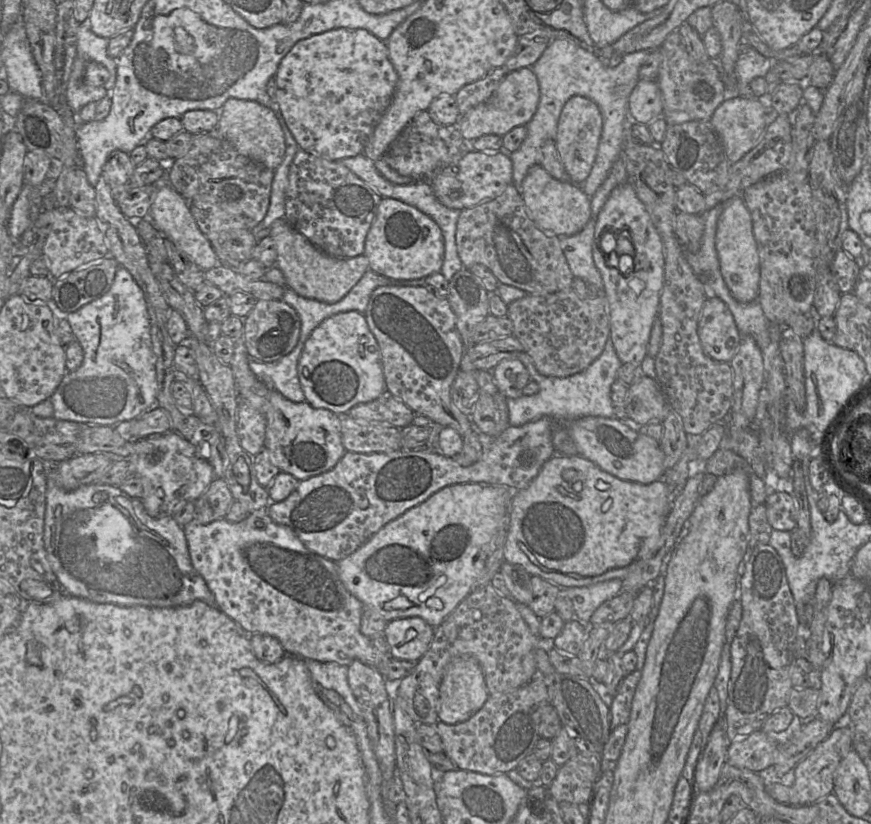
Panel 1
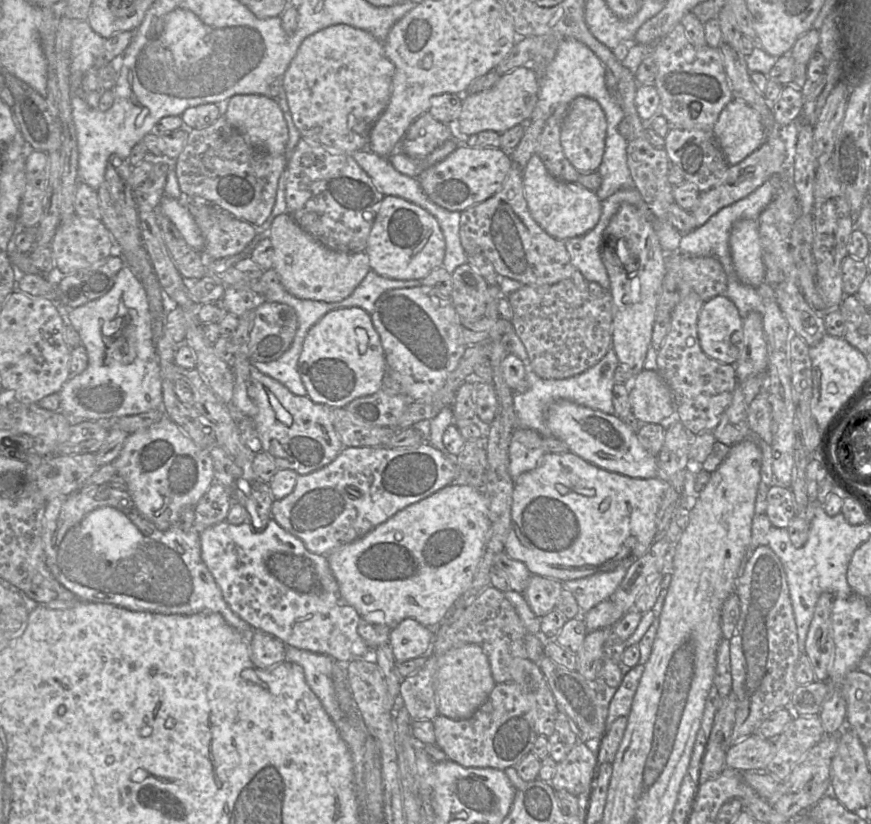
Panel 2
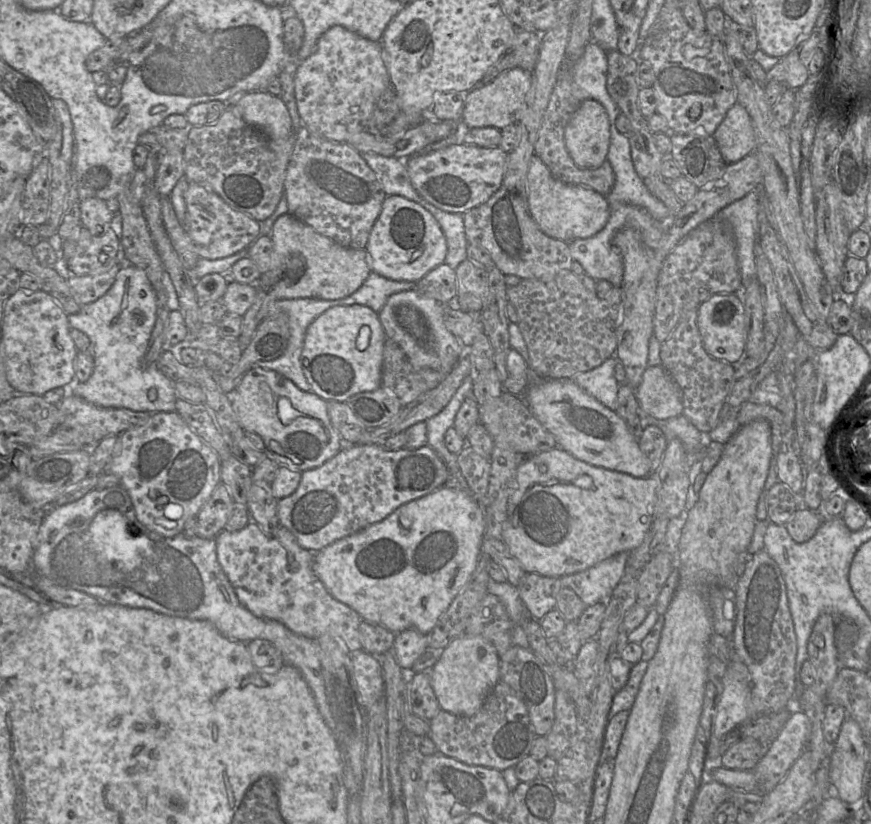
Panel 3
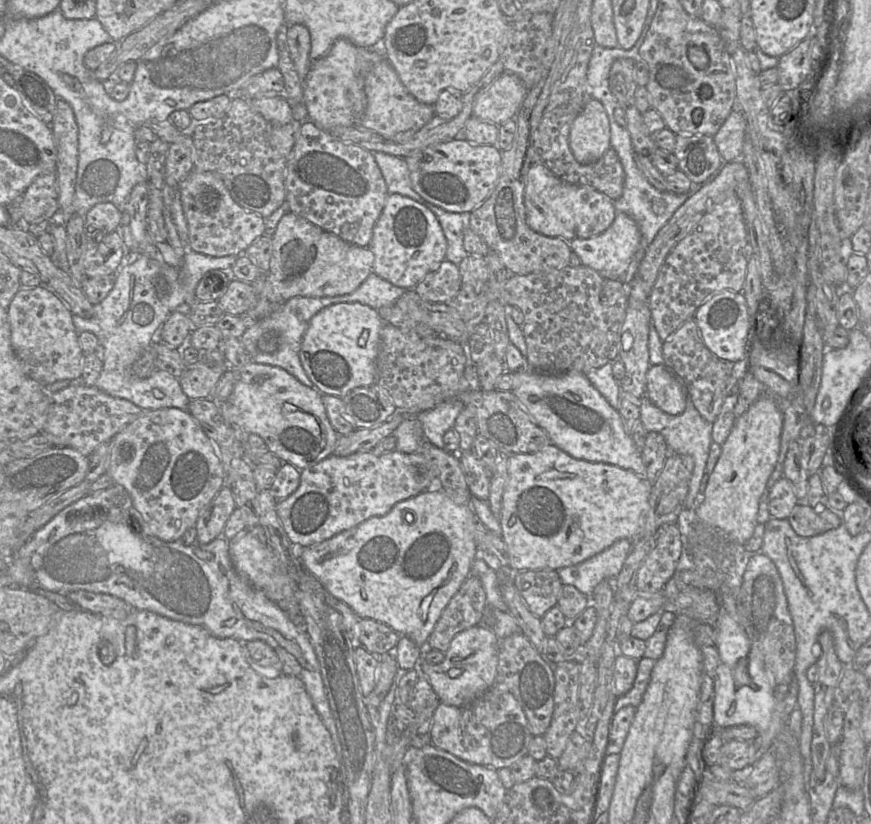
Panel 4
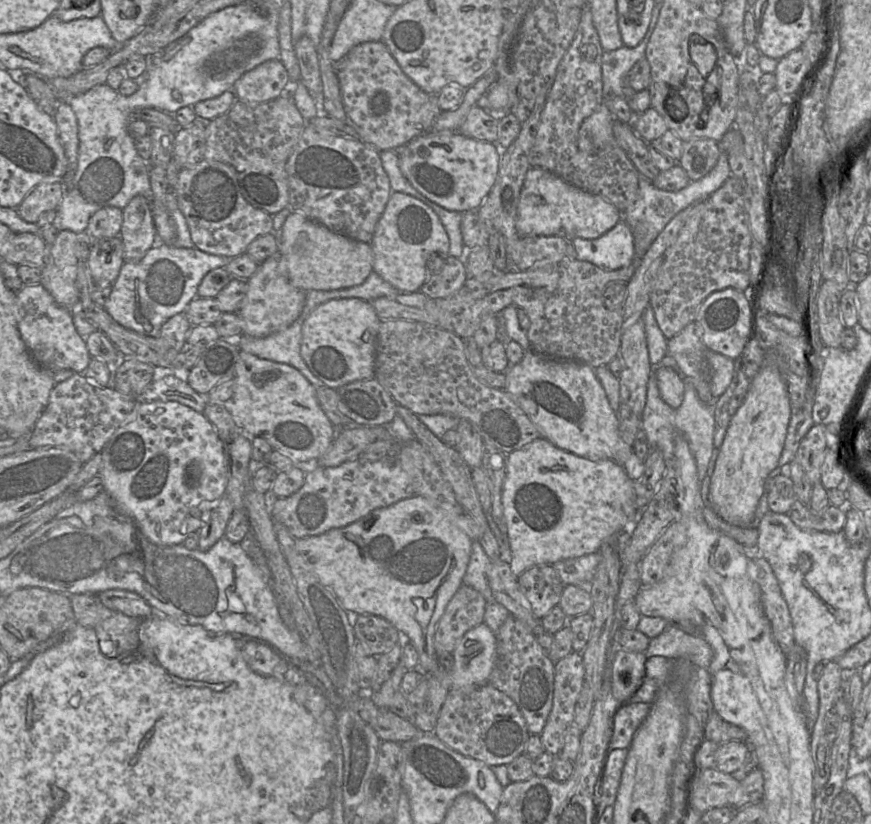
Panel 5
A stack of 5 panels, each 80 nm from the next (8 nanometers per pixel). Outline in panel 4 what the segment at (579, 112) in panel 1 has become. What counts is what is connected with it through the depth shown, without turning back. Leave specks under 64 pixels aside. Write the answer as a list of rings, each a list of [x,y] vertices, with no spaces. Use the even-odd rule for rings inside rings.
[[[589,99],[573,121],[569,145],[573,156],[581,164],[597,161],[611,147],[608,115],[597,99]]]

